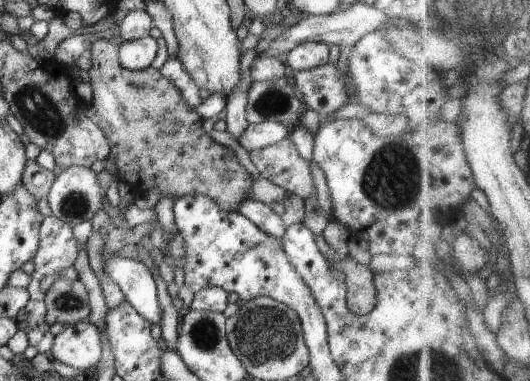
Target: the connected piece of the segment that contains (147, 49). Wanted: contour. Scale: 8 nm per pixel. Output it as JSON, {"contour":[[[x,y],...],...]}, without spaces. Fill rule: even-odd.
{"contour":[[[143,36],[133,41],[117,45],[120,64],[128,70],[142,70],[151,65],[157,55],[157,40],[152,36]]]}

